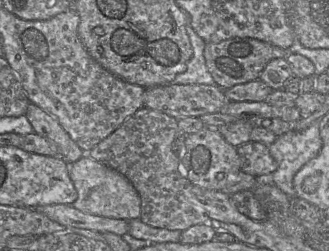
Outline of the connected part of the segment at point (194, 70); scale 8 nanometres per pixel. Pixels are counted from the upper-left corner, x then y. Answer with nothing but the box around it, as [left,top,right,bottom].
[172,16,215,85]

